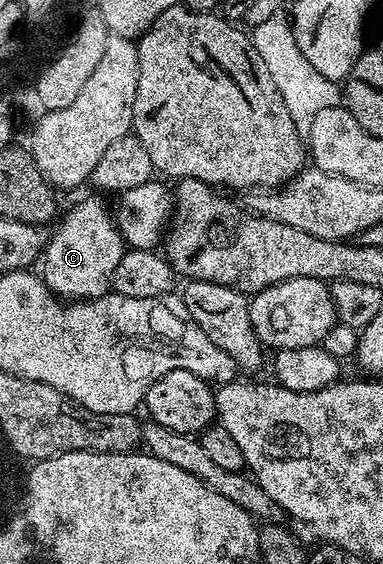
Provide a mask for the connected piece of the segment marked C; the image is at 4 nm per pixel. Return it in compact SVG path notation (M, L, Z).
M93 195L97 197L85 197L65 218L60 218L61 226L58 227L57 231L46 240L45 251L43 254L43 262L45 261L45 270L43 270L43 276L45 279L45 285L52 293L56 293L58 297L62 299L68 299L69 301L91 301L95 297L104 297L106 293L110 292L111 282L115 275L115 267L119 267L119 259L123 259L123 255L127 251L125 240L121 237L121 233L117 230L117 223L114 214L105 206L106 198L101 195Z

